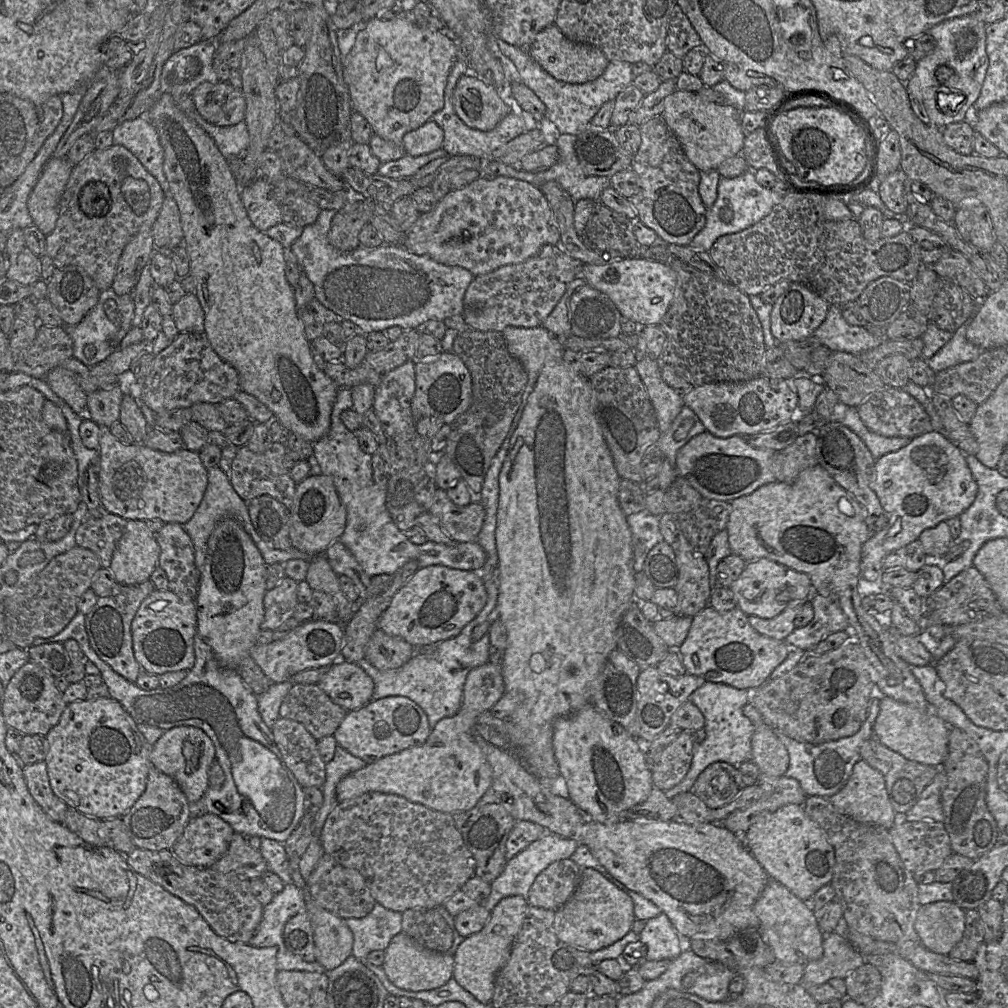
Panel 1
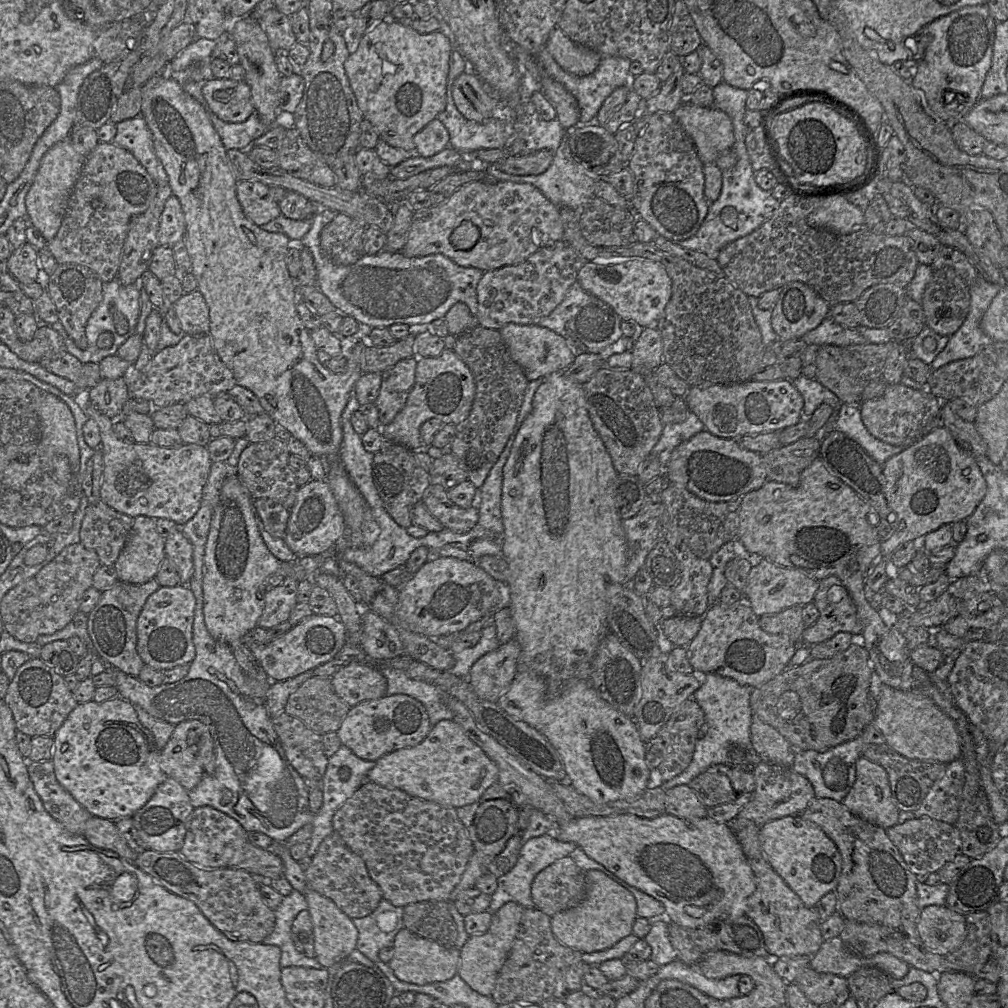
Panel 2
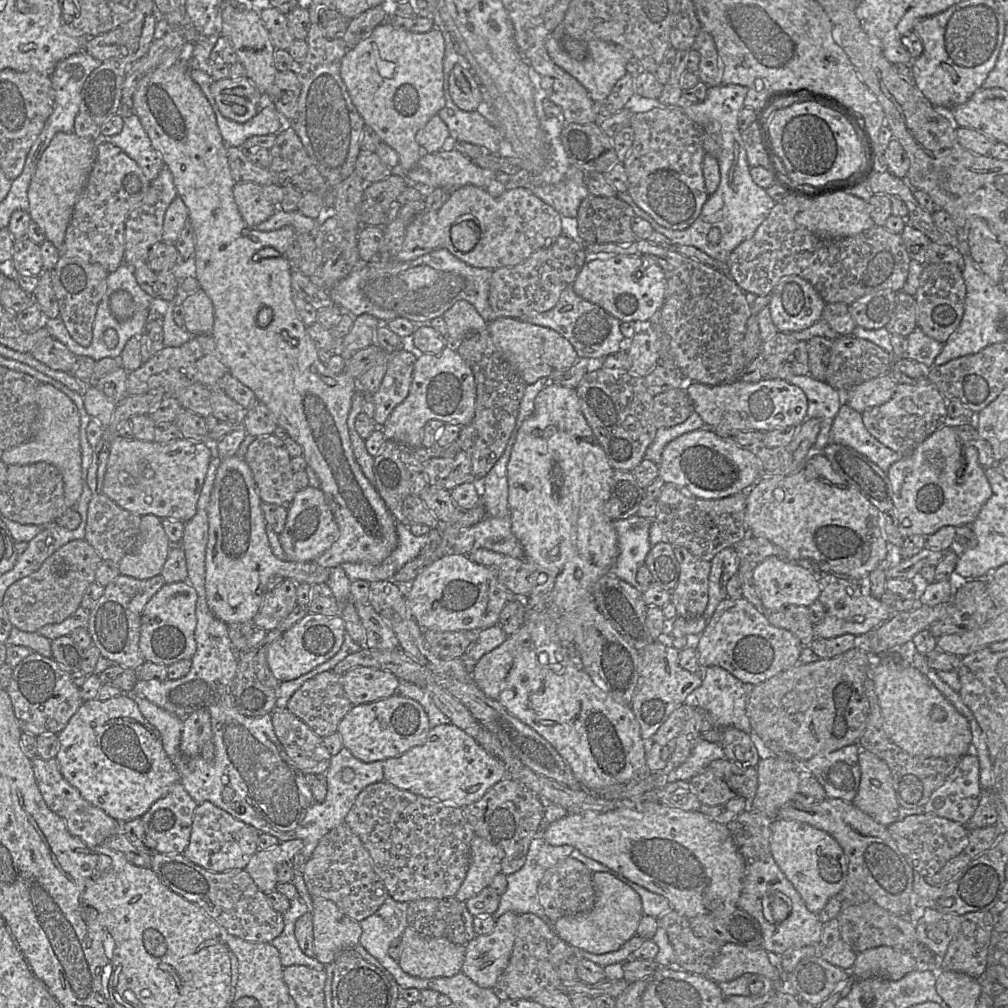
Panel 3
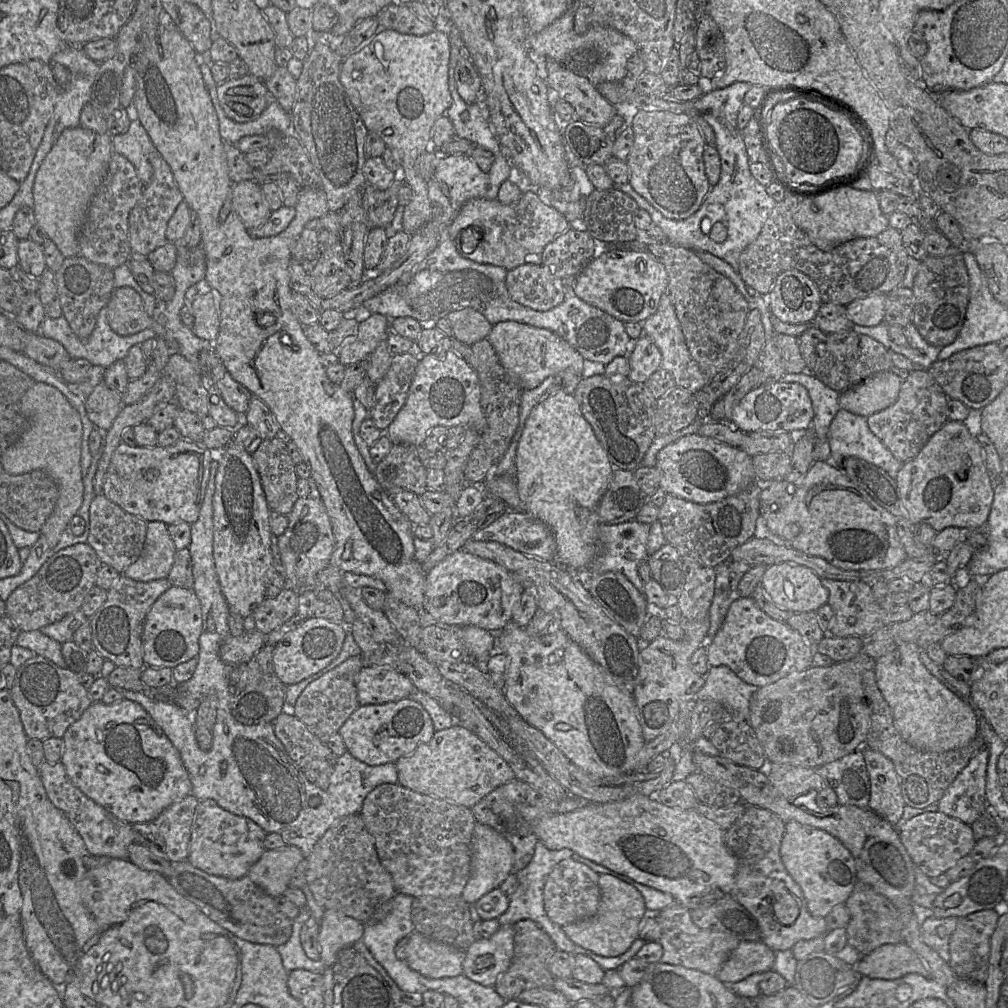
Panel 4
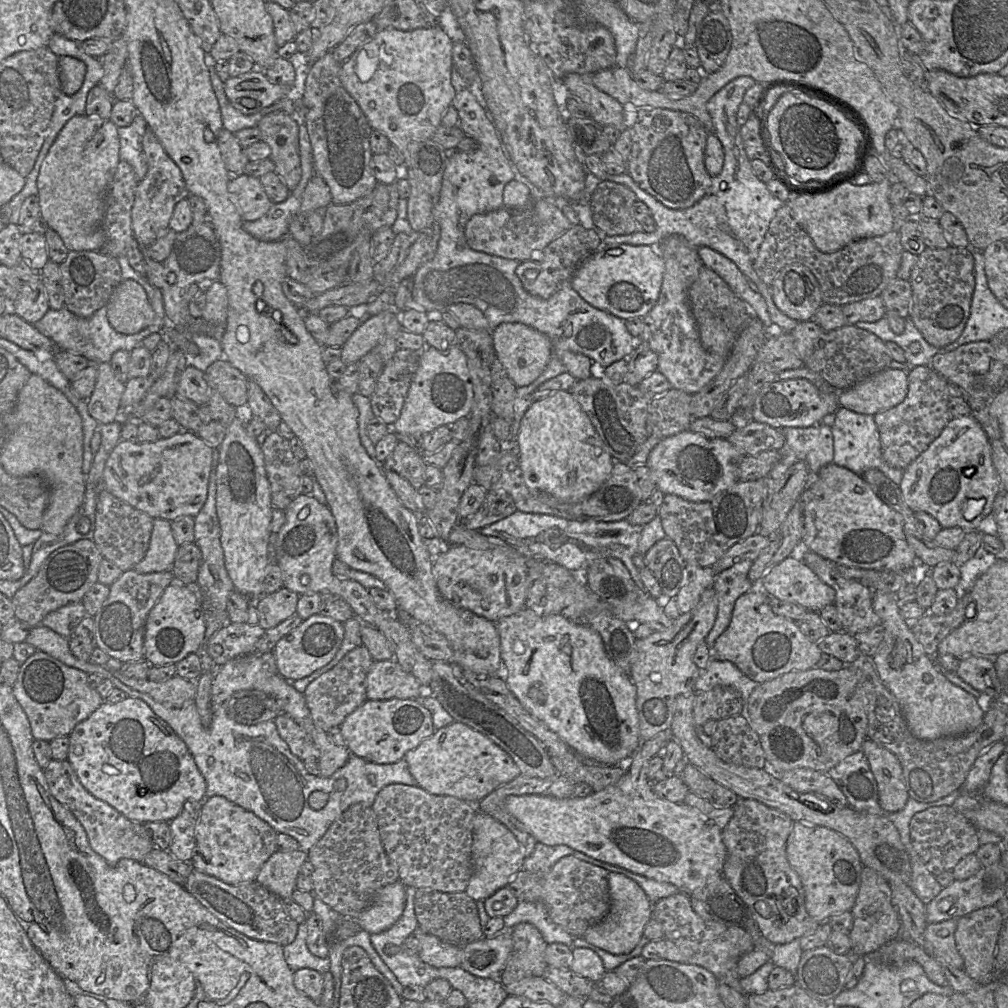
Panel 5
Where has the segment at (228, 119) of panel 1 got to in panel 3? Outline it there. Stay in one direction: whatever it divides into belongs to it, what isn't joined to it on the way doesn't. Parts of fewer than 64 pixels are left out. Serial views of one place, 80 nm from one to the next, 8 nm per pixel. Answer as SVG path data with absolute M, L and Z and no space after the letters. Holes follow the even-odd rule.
M247 78L213 81L211 93L222 115L237 123L245 123L260 110L263 94Z

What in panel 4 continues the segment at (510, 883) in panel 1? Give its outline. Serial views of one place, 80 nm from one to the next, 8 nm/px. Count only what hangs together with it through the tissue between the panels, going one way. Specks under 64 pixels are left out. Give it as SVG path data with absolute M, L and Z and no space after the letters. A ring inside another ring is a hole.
M540 840L535 844L535 850L531 861L516 873L518 887L509 897L508 909L498 917L500 925L515 925L523 919L530 919L538 923L552 939L557 950L571 953L576 944L573 943L563 931L563 928L554 923L547 915L544 908L543 891L546 880L553 868L562 860L572 857L574 852L569 848L559 850L548 849Z

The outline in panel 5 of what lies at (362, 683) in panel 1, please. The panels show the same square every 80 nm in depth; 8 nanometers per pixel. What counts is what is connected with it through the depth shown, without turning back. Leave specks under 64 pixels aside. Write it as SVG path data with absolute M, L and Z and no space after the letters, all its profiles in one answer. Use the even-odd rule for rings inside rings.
M394 659L376 661L366 677L366 697L368 700L418 699L430 695L428 687L422 686L412 674L406 672Z

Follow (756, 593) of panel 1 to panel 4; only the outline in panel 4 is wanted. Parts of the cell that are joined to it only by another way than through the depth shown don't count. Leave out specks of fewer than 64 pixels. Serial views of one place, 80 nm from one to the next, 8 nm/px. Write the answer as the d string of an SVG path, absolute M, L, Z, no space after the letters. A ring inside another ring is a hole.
M789 561L767 566L760 585L774 604L791 612L816 612L827 603L829 598L828 589L824 587L821 578L812 569Z

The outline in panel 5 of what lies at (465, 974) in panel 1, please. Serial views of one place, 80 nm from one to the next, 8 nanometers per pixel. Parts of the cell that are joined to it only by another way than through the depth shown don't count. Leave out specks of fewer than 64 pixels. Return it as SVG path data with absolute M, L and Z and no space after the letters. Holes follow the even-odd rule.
M506 929L492 938L483 937L463 947L461 967L481 978L498 978L513 950L512 929Z

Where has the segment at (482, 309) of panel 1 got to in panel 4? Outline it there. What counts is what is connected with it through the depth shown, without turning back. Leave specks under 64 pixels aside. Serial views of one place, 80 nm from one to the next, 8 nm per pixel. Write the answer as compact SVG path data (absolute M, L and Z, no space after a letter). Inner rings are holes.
M570 227L545 246L540 263L524 263L507 271L506 287L510 297L537 311L556 307L563 301L567 287L574 285L577 276L595 256L595 251L595 239L588 231Z

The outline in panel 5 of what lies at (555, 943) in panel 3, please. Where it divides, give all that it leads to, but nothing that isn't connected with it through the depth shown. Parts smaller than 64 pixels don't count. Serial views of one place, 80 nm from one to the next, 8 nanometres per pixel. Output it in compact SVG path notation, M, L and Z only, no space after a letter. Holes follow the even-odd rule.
M522 922L512 928L513 950L499 976L503 986L526 977L542 977L548 964L545 960L547 943L532 924Z

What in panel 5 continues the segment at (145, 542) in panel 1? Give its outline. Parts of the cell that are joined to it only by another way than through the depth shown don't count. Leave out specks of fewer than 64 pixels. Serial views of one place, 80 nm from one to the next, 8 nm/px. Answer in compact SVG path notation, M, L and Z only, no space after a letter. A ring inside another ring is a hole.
M154 519L149 548L145 557L134 566L141 574L171 570L178 550L172 530L172 521Z

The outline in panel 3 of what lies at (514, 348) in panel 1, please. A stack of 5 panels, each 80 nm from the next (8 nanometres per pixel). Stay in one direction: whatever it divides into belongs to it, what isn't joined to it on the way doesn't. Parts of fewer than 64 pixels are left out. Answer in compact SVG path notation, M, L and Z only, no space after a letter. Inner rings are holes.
M500 317L488 322L487 329L506 360L526 384L533 384L541 378L548 378L554 372L567 370L579 359L572 344L551 328L520 319Z

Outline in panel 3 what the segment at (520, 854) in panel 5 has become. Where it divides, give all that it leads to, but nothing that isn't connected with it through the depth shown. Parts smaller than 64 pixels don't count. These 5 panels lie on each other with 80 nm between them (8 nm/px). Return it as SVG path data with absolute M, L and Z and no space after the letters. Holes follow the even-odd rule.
M475 836L470 845L470 862L463 883L455 898L465 902L489 887L493 878L501 873L504 851L487 840Z

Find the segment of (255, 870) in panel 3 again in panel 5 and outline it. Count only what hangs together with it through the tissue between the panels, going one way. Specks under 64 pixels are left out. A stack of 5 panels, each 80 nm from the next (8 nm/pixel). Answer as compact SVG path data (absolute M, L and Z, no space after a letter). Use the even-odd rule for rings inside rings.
M302 850L277 851L262 865L256 882L281 899L291 898L296 879L308 852Z

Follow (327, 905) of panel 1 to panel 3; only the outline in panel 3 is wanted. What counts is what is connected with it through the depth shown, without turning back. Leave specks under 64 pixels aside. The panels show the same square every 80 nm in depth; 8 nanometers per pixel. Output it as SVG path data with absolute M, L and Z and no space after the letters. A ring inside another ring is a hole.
M345 822L322 837L303 868L303 877L312 897L334 902L345 915L358 922L374 914L389 896L383 881L374 870L368 850Z

